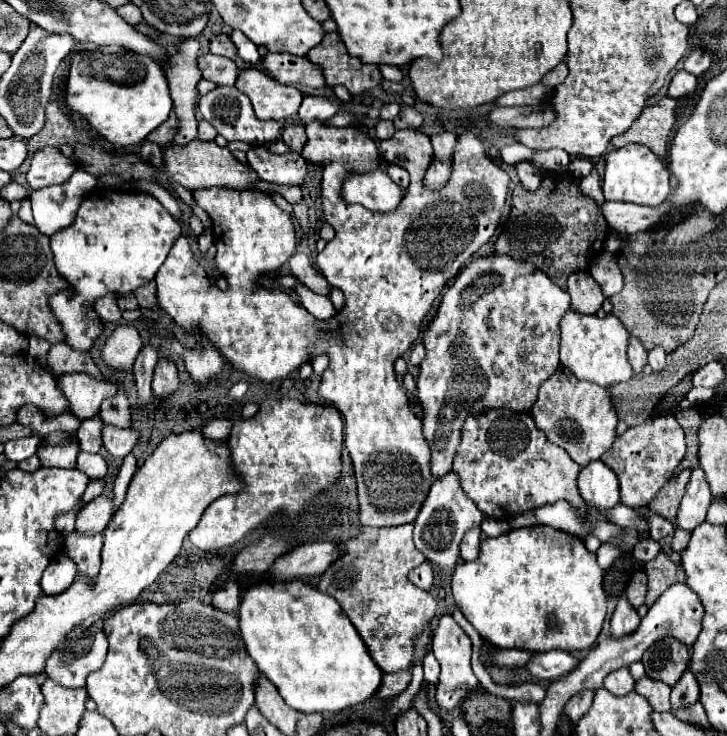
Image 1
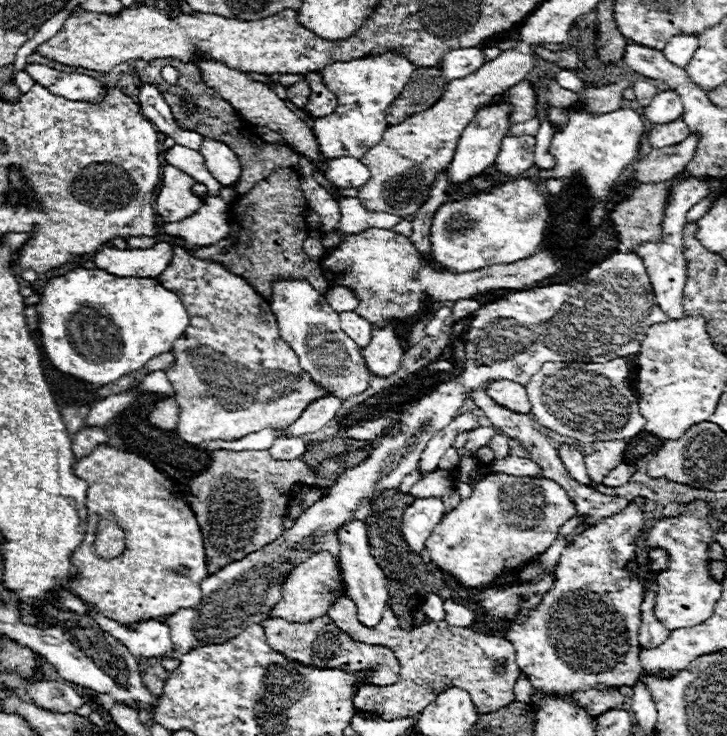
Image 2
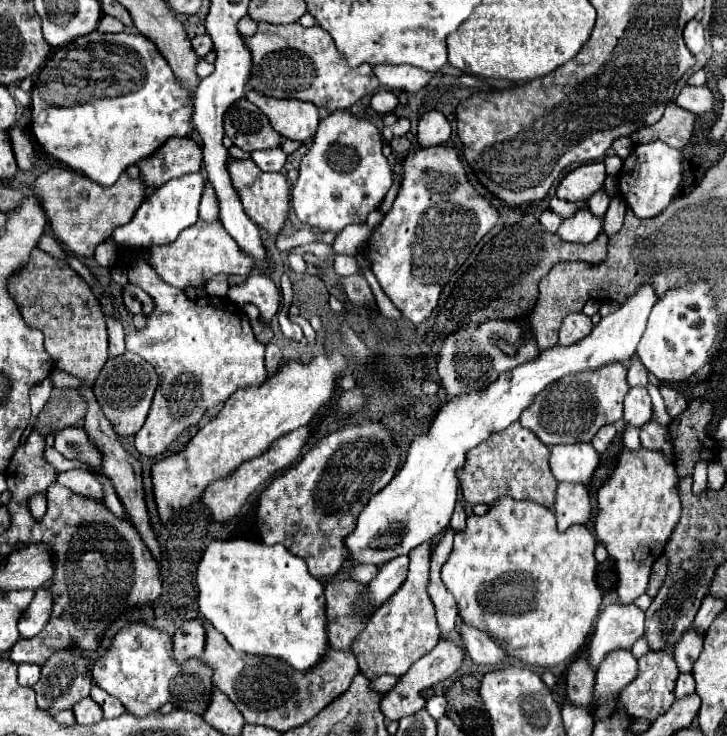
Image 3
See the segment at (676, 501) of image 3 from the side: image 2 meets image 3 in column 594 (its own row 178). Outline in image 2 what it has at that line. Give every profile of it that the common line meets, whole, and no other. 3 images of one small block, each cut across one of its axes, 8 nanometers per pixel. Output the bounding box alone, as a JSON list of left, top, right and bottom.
[432,178,550,272]

